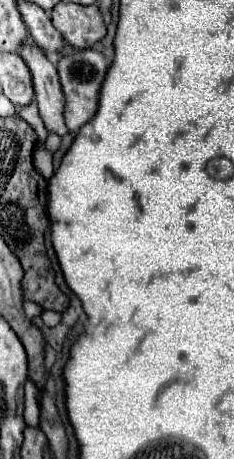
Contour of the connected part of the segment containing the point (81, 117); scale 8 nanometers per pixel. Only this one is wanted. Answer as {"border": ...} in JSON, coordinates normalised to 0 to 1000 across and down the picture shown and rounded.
{"border":[[[397,105],[372,109],[329,109],[312,122],[269,122],[252,131],[252,170],[261,170],[261,187],[278,200],[278,266],[286,279],[346,279],[355,270],[372,270],[406,244],[415,244],[415,227],[423,227],[423,196],[432,183],[449,174],[457,148],[466,148],[466,131]]]}

